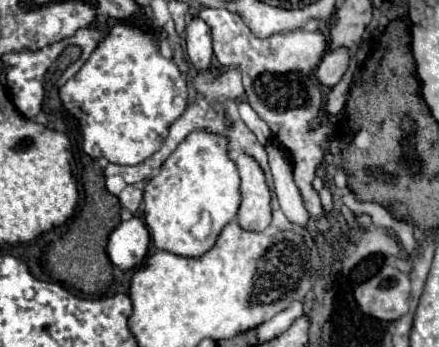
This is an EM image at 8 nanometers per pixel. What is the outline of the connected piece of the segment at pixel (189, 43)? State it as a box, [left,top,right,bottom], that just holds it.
[186,17,212,71]

